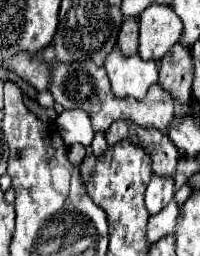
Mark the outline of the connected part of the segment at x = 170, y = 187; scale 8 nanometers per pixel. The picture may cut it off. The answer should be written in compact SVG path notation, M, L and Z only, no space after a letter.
M152 176L148 188L146 188L146 208L150 214L160 212L174 196L174 180Z

